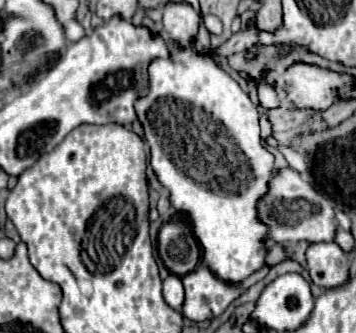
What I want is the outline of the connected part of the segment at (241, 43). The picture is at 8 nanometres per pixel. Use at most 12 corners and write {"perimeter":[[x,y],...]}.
{"perimeter":[[257,21],[235,33],[219,47],[229,57],[251,49],[259,41]]}

